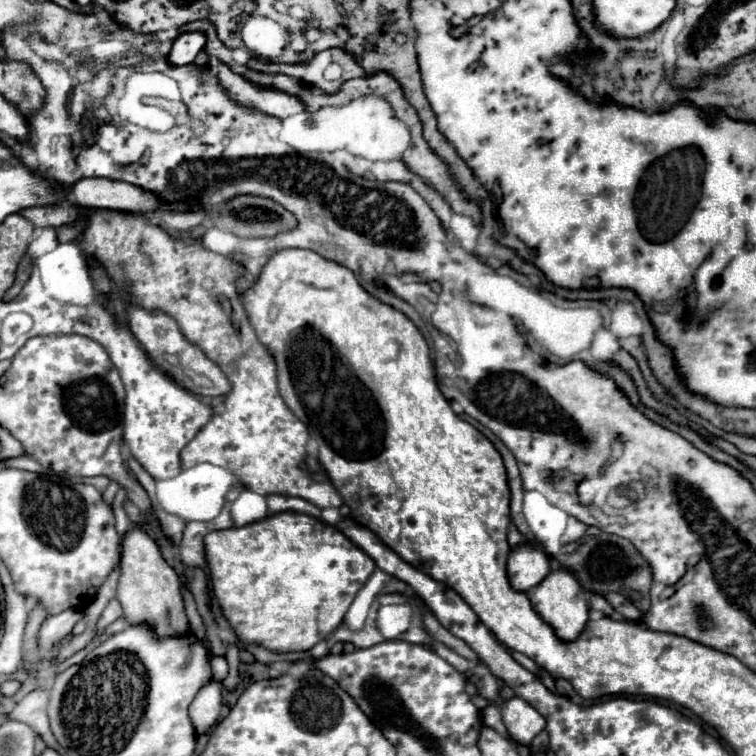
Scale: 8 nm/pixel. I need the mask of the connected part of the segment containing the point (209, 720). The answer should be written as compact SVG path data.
M211 679L207 685L201 687L201 691L195 695L193 703L189 705L191 723L199 735L207 733L217 723L217 719L221 715L221 705L223 705L221 683Z

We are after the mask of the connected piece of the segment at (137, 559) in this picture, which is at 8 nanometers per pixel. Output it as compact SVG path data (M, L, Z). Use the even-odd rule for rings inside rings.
M137 525L123 539L121 555L121 577L117 587L117 599L123 607L123 617L129 625L147 625L157 639L165 637L187 637L189 619L185 615L185 605L181 597L181 581L175 569L163 559L155 541Z

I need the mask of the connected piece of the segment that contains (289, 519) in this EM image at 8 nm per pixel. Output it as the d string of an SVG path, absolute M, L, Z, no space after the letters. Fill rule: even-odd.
M295 511L267 515L265 519L243 527L213 531L205 535L203 543L213 593L219 601L223 617L243 643L257 643L275 653L307 651L323 641L343 621L357 591L375 569L373 559L355 547L343 531L311 515Z

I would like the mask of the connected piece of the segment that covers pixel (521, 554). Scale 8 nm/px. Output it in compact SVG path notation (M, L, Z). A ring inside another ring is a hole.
M521 545L521 549L511 551L507 559L507 577L513 591L527 593L539 585L549 575L551 559L533 545Z

